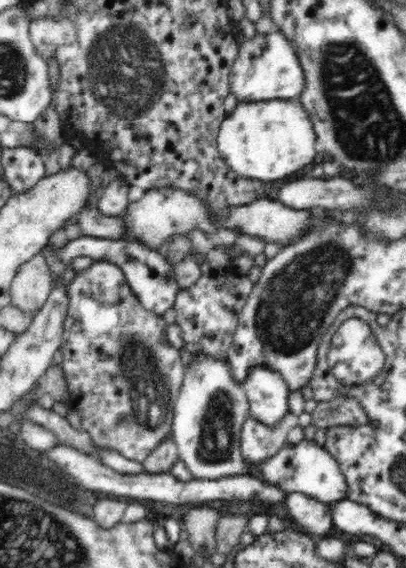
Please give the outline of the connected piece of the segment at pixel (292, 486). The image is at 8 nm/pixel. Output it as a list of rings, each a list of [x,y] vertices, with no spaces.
[[[303,440],[296,445],[288,444],[276,455],[261,463],[259,469],[268,485],[280,488],[283,492],[300,492],[324,503],[334,503],[345,497],[346,482],[339,468],[339,463],[324,445],[317,445],[313,440]]]

